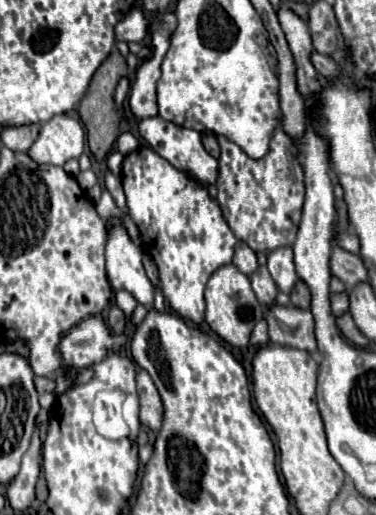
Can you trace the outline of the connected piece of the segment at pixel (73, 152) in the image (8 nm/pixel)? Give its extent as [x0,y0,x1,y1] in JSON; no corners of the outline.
[27,114,85,166]

